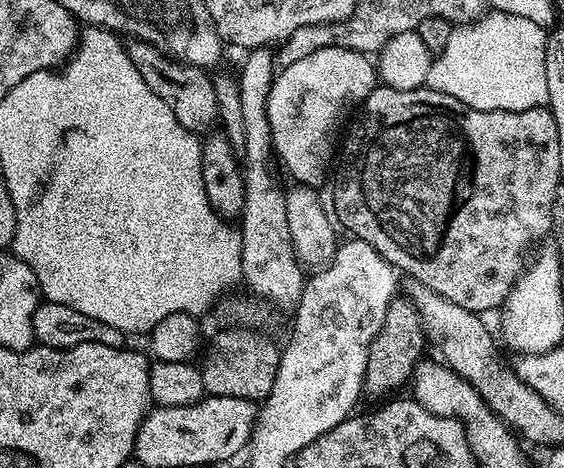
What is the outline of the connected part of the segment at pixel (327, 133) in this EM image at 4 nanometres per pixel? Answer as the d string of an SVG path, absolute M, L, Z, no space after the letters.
M336 45L321 47L319 51L313 51L313 55L297 59L293 67L278 70L271 82L267 118L274 156L283 160L284 167L291 172L292 182L319 187L326 182L323 181L326 177L328 180L337 153L335 132L376 88L376 62L366 53Z

